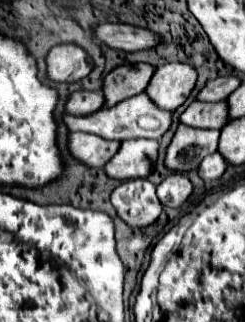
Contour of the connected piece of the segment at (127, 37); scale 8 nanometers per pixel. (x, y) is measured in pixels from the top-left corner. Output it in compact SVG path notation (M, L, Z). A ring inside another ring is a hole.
M105 23L95 27L95 37L121 51L141 51L141 49L153 49L161 43L161 37L153 33L151 29L135 27L135 25L115 25L115 23Z

